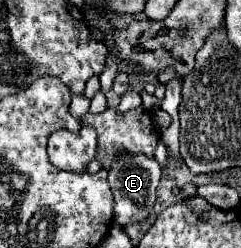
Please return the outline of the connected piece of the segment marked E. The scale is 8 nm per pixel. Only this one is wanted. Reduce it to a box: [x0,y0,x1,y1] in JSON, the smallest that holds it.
[109,155,161,223]

